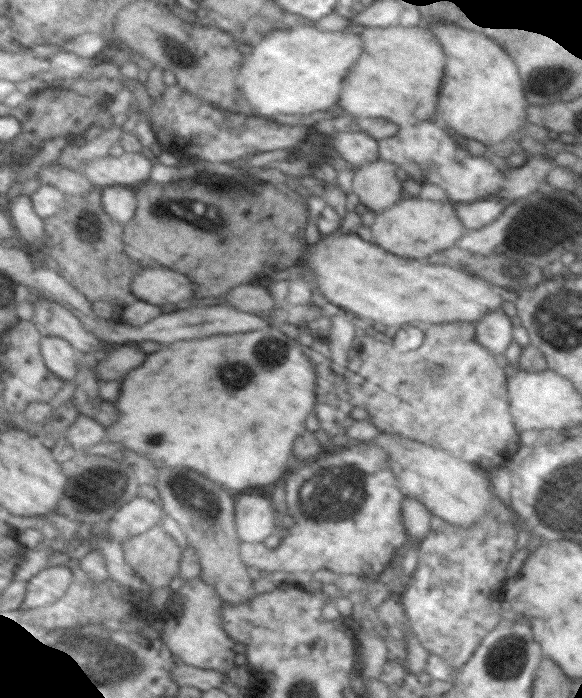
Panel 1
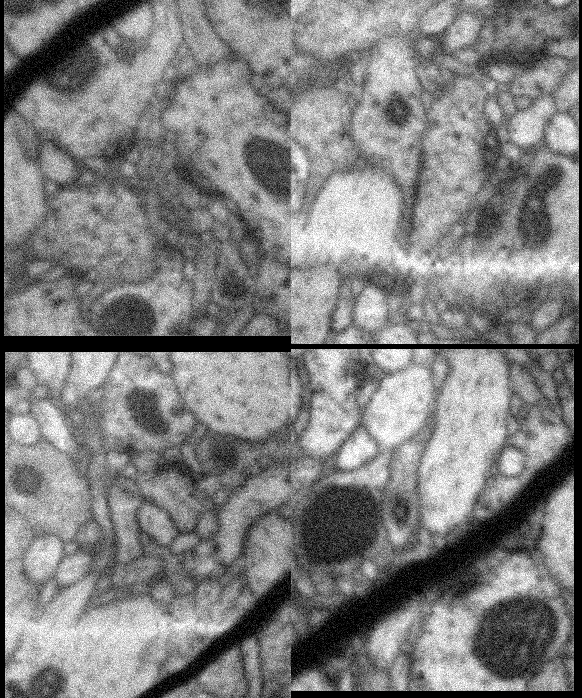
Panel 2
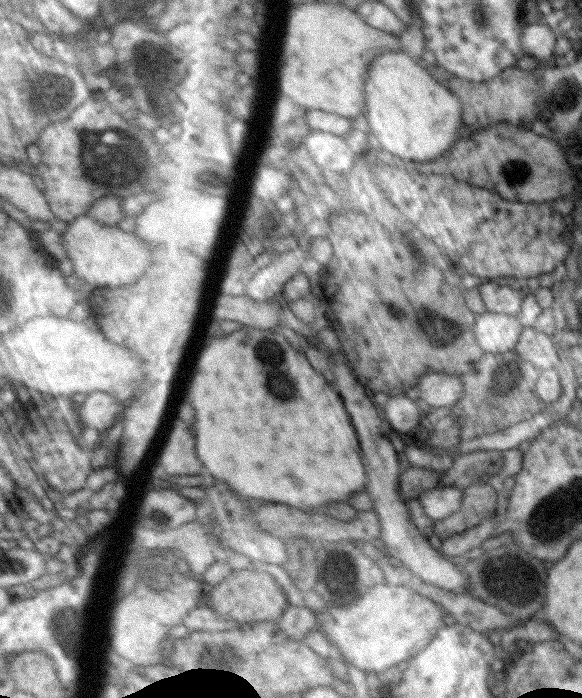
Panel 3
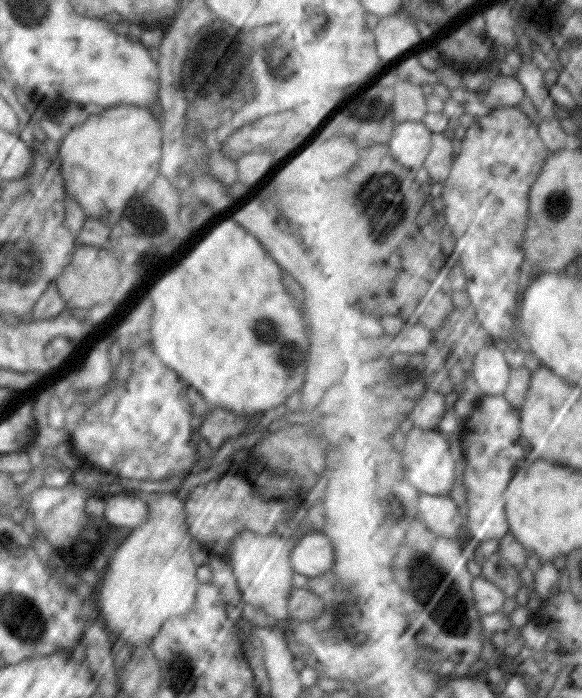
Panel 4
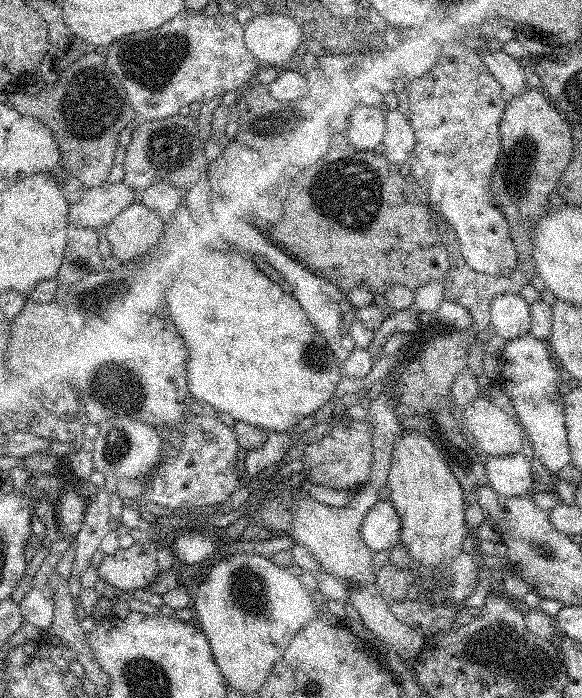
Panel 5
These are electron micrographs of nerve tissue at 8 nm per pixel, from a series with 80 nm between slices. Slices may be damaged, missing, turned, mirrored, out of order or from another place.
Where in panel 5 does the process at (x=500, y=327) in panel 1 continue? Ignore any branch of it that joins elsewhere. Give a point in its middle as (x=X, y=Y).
(x=381, y=526)

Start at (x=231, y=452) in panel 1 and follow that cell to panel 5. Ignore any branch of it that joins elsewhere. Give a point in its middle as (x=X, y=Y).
(x=252, y=353)

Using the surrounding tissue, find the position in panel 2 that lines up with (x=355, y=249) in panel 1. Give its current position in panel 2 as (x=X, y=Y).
(x=454, y=359)

